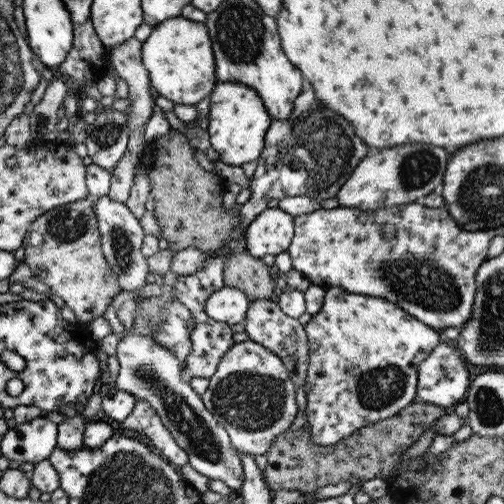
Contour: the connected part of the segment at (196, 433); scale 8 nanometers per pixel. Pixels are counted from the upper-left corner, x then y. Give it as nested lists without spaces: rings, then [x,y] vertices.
[[[133,323],[130,332],[120,340],[116,348],[115,356],[119,360],[120,369],[115,388],[125,390],[150,404],[158,413],[164,428],[174,437],[175,443],[188,455],[192,468],[208,478],[222,480],[233,491],[240,491],[245,474],[239,453],[226,429],[218,424],[210,410],[205,408],[203,398],[183,377],[184,364],[172,350],[158,344],[154,334],[138,336],[134,328]]]

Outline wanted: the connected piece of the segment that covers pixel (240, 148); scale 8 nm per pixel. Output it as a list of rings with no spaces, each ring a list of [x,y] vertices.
[[[236,82],[218,84],[212,92],[207,117],[209,141],[211,147],[220,154],[219,160],[236,166],[258,160],[272,118],[256,89]]]

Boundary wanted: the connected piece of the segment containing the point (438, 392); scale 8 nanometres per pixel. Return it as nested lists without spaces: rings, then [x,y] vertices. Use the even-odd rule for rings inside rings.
[[[441,343],[419,364],[416,399],[446,408],[464,401],[470,385],[470,372],[463,355],[455,347]]]

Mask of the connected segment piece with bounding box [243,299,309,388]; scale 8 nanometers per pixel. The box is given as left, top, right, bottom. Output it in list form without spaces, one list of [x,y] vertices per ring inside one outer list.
[[[270,299],[252,301],[243,324],[249,340],[268,348],[270,352],[279,356],[296,388],[303,387],[309,359],[309,341],[305,326],[297,319],[284,314],[278,307],[278,303]]]

